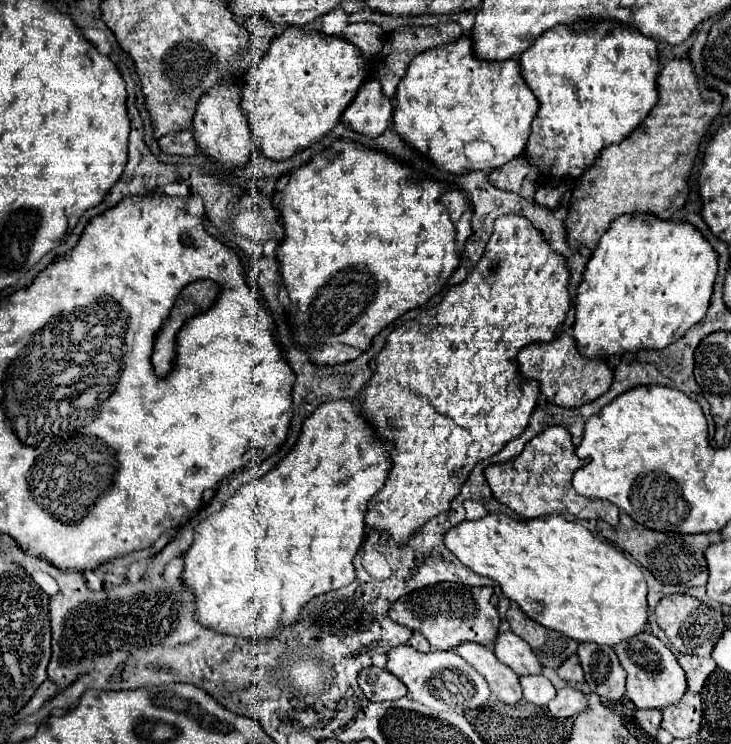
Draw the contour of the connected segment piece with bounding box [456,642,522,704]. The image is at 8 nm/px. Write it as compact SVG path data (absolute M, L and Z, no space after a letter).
M462 642L456 652L486 678L494 698L506 704L516 704L522 698L518 674L502 664L490 648L476 642Z

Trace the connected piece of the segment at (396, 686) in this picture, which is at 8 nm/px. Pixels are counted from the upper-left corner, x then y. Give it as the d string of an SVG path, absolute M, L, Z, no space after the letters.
M368 666L358 674L358 684L364 692L364 696L372 702L380 700L398 700L408 694L406 686L388 670Z

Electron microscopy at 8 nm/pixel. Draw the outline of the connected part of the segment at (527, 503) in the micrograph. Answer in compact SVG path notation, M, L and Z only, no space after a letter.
M548 426L536 438L532 438L522 454L510 462L492 464L484 470L484 476L492 488L496 500L512 508L522 518L538 518L544 514L570 514L582 520L606 520L606 512L614 510L602 500L590 500L572 488L572 474L580 468L580 460L574 454L572 436L562 426Z

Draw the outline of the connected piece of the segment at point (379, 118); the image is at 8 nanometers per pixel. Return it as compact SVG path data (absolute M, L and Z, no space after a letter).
M370 78L360 86L356 98L342 114L342 122L366 136L380 136L390 124L392 112L392 98L384 96L378 78Z

